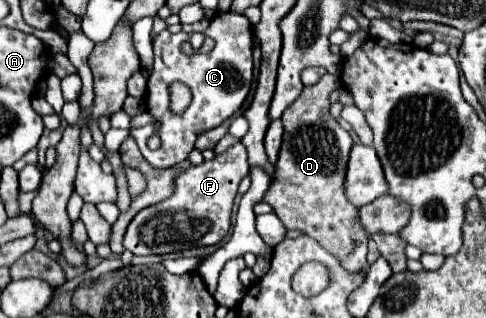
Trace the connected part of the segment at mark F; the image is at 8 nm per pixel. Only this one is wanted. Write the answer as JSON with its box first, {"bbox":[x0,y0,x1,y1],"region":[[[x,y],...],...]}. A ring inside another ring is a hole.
{"bbox":[123,144,249,256],"region":[[[243,144],[229,147],[221,156],[215,156],[213,160],[203,162],[201,166],[191,166],[177,178],[177,190],[171,198],[137,212],[125,232],[123,246],[135,256],[145,256],[179,252],[193,246],[197,248],[219,244],[229,232],[233,198],[249,170],[247,151]]]}

